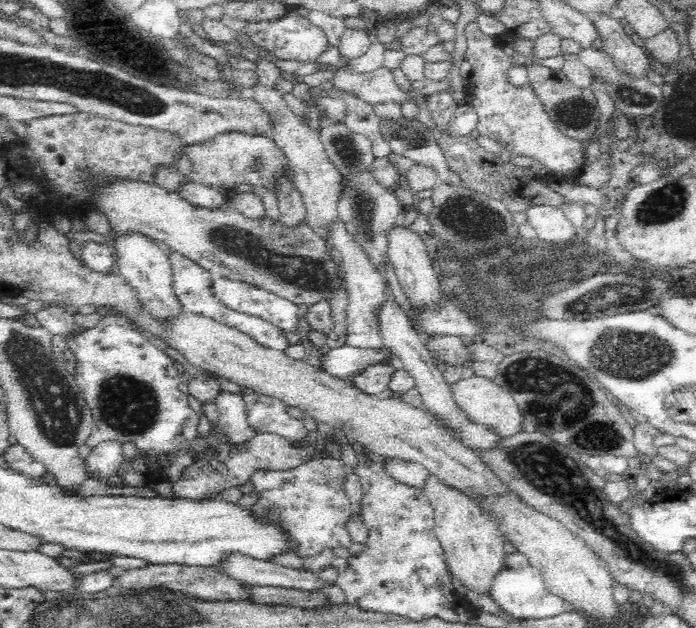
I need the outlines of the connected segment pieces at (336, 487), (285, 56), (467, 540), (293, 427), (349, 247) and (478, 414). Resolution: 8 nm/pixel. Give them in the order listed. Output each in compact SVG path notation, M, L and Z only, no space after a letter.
M323 448L316 451L317 456L298 468L281 472L256 469L250 478L258 495L250 508L258 516L272 519L292 533L300 543L300 550L293 553L305 560L323 548L348 548L353 544L346 530L355 509L344 491L347 472L341 459L333 458L330 452L325 454Z
M291 9L278 22L247 22L244 28L247 37L264 50L269 50L278 60L298 60L316 62L316 57L328 44L328 38L322 30L311 23L302 13Z
M428 476L428 482L426 482L423 491L433 506L435 534L442 545L445 561L451 574L460 580L460 584L464 584L468 590L476 592L478 596L489 596L492 592L494 578L496 578L498 572L504 568L506 557L508 555L504 551L506 539L499 531L498 524L490 520L490 517L486 517L484 513L480 513L479 506L474 500L464 496L461 492L442 484L435 476Z
M258 393L245 394L243 399L248 409L248 422L254 430L280 435L292 442L302 440L305 443L308 432L302 419L293 418L282 401Z
M338 220L333 226L332 241L335 244L337 254L343 258L344 281L347 284L349 293L349 306L347 309L347 344L362 350L383 349L383 342L380 338L379 322L376 319L376 308L384 300L385 274L370 265L364 249L360 249L356 243L352 242L352 237L344 231L342 221Z
M473 375L467 380L454 384L454 387L451 388L454 401L469 414L469 417L475 423L493 425L493 428L501 437L510 437L518 434L518 432L524 432L522 411L520 411L516 399L498 384L482 376Z

